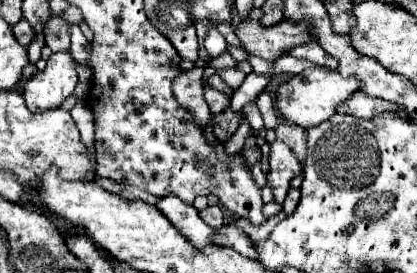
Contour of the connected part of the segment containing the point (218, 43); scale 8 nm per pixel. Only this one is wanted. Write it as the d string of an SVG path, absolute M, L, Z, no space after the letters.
M216 29L208 31L208 37L206 37L204 45L206 45L206 51L208 51L210 57L218 57L220 53L226 51L226 41L224 41L224 37Z

